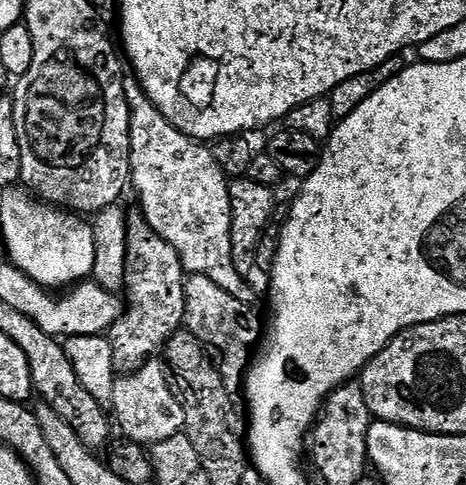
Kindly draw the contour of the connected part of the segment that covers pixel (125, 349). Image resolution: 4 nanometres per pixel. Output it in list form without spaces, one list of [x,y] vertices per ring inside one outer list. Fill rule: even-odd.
[[[129,213],[127,225],[126,276],[122,287],[126,309],[106,334],[114,352],[114,368],[121,375],[132,374],[153,356],[159,355],[170,336],[183,327],[186,277],[178,252],[150,228],[143,214]]]

